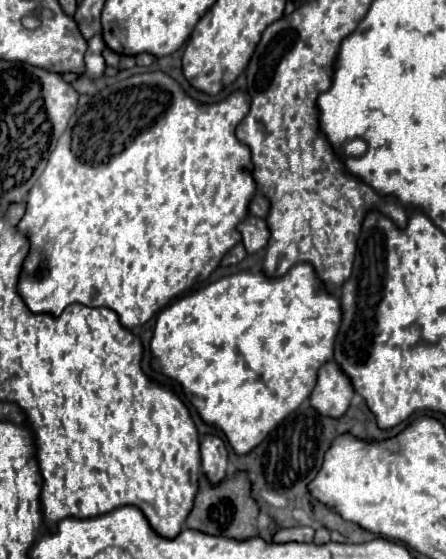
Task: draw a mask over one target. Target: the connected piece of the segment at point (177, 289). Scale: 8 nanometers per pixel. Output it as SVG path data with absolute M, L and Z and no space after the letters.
M144 72L130 76L126 80L118 80L106 86L96 96L92 96L84 106L80 106L76 114L70 118L70 124L66 132L60 136L54 152L50 154L46 170L42 172L40 180L32 186L26 198L26 212L16 226L18 232L22 232L30 242L30 252L22 264L20 282L18 282L18 294L22 296L30 312L60 316L64 308L70 304L84 304L90 308L104 306L118 312L120 324L130 330L146 324L160 310L168 308L168 304L172 304L180 296L186 296L196 288L196 284L204 282L220 264L224 254L240 242L240 232L236 232L236 226L246 218L248 202L256 190L256 184L250 174L252 170L250 152L248 152L250 148L238 142L234 134L236 126L248 114L248 108L250 104L246 102L246 96L242 92L234 92L222 102L200 106L196 100L188 98L180 90L178 82L174 82L164 72Z

